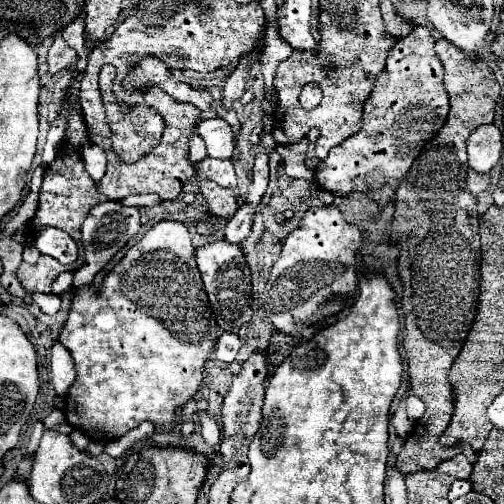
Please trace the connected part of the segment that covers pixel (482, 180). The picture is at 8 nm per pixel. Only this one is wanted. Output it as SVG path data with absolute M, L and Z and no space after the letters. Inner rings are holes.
M469 171L467 173L467 187L469 187L469 191L473 195L483 193L489 187L489 183L491 183L491 175L489 173L487 175L479 175L477 171Z

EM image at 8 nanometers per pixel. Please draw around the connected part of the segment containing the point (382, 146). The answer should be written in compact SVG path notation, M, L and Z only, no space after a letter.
M415 27L411 35L397 39L397 45L391 49L385 71L379 75L369 99L365 101L361 131L343 141L339 147L333 147L329 151L329 157L317 167L315 179L319 187L341 195L347 195L351 191L363 191L371 195L373 189L397 187L397 183L411 169L415 157L421 153L425 141L443 127L443 123L447 121L447 113L449 95L443 87L443 65L435 53L435 39L427 27Z

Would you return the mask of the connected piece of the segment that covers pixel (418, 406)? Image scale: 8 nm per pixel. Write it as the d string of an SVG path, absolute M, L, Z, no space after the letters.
M413 393L407 395L407 413L409 413L409 417L415 419L415 421L421 419L423 413L425 413L425 403L423 403L419 397L415 397Z

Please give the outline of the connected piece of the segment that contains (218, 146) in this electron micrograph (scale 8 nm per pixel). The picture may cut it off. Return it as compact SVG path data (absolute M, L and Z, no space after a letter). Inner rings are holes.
M205 119L197 125L195 133L203 137L209 149L209 157L217 159L229 159L233 153L233 133L231 127L223 119Z

